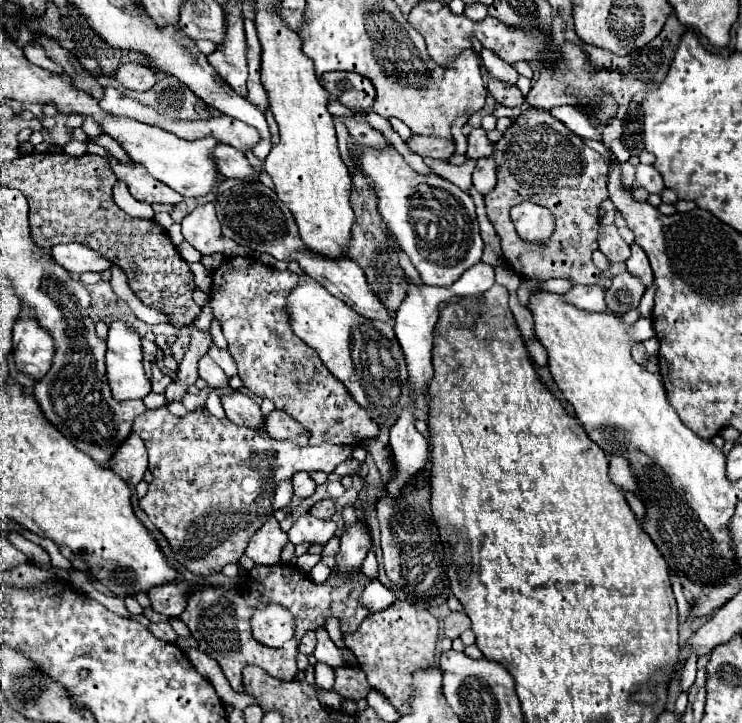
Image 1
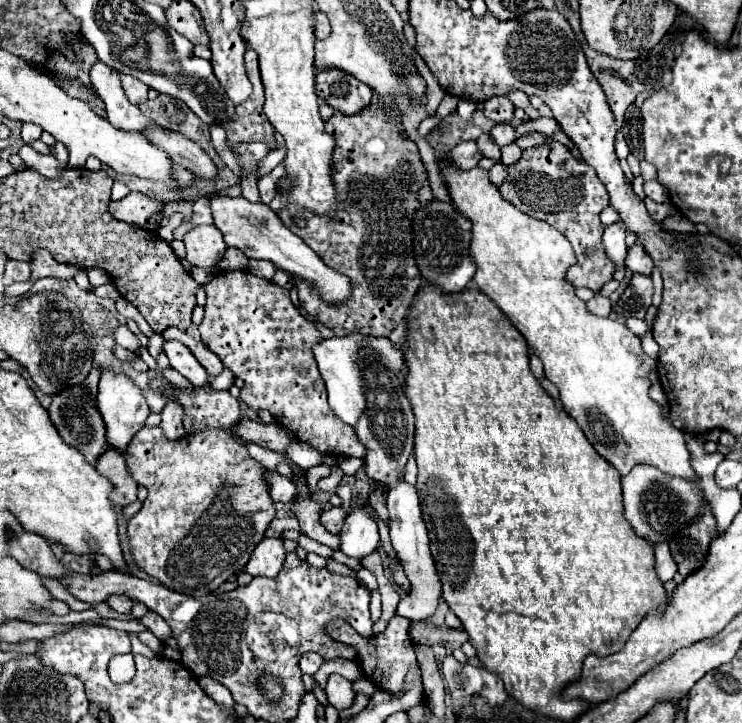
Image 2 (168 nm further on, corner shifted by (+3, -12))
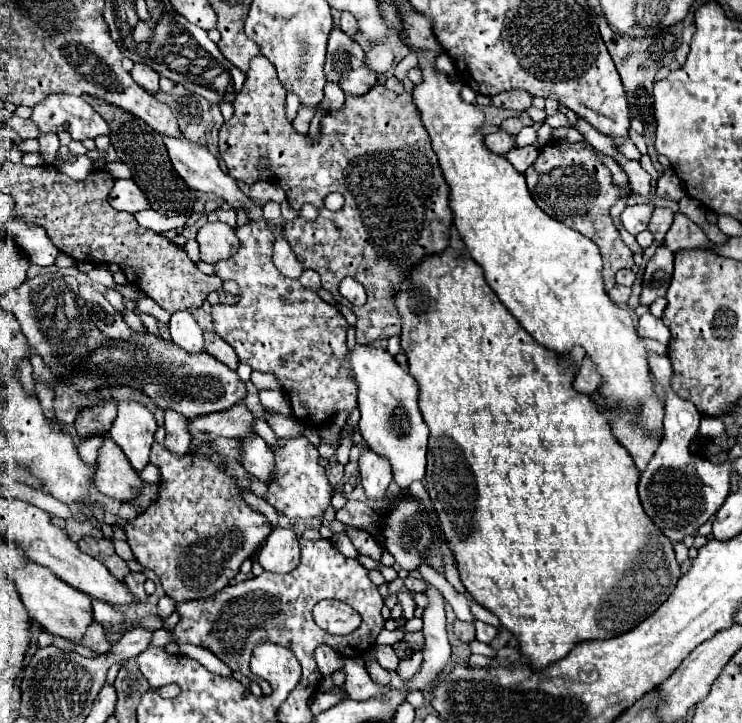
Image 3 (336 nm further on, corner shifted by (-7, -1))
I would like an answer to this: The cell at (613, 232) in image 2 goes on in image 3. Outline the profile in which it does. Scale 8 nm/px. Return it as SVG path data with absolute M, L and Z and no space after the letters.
M652 201L626 207L622 211L622 225L624 225L624 229L628 233L632 233L632 235L638 235L640 231L644 231L648 227L652 211L654 211L654 203Z

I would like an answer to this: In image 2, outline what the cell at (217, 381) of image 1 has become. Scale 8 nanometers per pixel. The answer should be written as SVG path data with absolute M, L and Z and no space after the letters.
M166 340L164 342L164 352L170 360L170 366L178 370L182 376L186 376L190 382L196 386L202 386L208 382L206 370L200 366L200 362L194 358L194 354L178 340Z

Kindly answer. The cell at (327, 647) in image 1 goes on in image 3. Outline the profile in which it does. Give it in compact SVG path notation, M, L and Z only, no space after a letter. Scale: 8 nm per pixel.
M348 657L344 661L344 673L346 673L346 681L344 681L344 691L348 697L356 699L356 701L364 701L370 699L378 693L382 693L386 687L380 687L376 683L372 683L370 675L366 673L364 661L356 659L356 657Z

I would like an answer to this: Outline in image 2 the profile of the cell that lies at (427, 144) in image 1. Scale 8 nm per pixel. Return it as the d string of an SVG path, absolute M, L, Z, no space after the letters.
M462 142L456 148L450 150L450 162L454 162L454 166L462 168L462 170L470 170L480 162L482 154L478 152L476 142Z

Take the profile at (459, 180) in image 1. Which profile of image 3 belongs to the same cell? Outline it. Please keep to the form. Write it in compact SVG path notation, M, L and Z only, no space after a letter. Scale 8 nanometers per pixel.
M532 125L524 127L518 135L514 135L514 141L516 141L516 147L526 147L526 145L534 143L534 141L536 141L536 131L534 131L534 127L532 127Z

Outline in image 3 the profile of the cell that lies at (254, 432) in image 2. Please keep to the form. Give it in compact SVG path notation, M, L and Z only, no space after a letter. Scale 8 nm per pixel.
M244 403L234 405L222 413L202 415L190 421L190 435L198 441L212 441L214 437L234 437L244 439L254 433L254 415Z

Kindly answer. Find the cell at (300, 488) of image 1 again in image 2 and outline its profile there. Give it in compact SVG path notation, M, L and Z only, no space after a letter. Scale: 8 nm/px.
M266 470L264 480L270 486L268 492L274 502L292 502L292 498L296 496L296 486L288 478L280 476L276 470Z

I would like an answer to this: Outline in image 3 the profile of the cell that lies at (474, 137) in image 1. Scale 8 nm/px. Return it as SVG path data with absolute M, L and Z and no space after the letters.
M522 111L518 117L504 119L504 121L502 121L502 125L500 125L500 129L502 129L502 131L506 131L506 133L516 135L524 125L532 125L532 119L528 117L528 113L526 113L526 111Z

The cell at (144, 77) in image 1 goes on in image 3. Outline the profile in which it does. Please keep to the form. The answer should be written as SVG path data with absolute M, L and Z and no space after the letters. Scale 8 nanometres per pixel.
M136 63L134 69L130 71L130 75L132 75L132 79L134 79L142 89L146 89L148 93L154 95L154 93L158 91L158 79L160 79L160 75L158 75L156 71L152 71L148 65Z

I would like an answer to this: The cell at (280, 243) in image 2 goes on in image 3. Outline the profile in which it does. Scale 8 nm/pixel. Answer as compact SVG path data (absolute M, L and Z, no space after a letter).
M164 137L164 145L166 145L166 149L168 149L168 155L170 155L170 161L172 161L176 173L184 179L184 183L186 183L190 189L202 191L202 193L214 193L214 195L222 197L232 209L244 209L246 215L248 215L248 221L266 221L270 233L274 235L274 239L280 237L282 229L280 229L272 219L266 219L266 217L264 217L262 205L254 203L254 201L238 187L238 181L232 179L228 173L224 173L224 171L218 167L216 157L214 157L206 147L202 147L202 145L198 145L198 143L192 143L192 141L188 141L188 139L182 139L182 141L180 141L180 139L170 139L170 137Z

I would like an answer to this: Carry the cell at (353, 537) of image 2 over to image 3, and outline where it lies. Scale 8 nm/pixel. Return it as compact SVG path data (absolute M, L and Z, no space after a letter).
M364 449L360 455L360 481L372 503L382 501L386 497L386 489L392 481L390 465L384 457Z

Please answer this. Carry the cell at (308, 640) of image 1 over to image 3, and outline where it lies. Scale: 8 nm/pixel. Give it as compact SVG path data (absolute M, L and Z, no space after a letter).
M320 645L316 649L314 659L316 659L318 669L320 669L320 673L324 677L330 675L330 673L334 673L334 671L338 671L338 669L342 669L342 657L340 657L340 653L327 645Z

